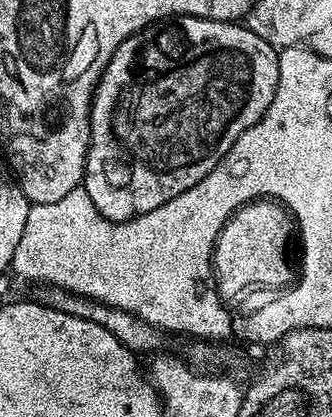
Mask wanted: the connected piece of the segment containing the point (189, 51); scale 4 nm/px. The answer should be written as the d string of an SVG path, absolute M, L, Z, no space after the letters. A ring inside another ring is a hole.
M175 16L156 24L150 24L144 30L132 34L112 54L108 66L103 70L98 84L94 88L94 101L90 103L90 141L88 142L88 154L86 155L86 174L84 187L88 198L100 210L105 220L111 220L119 224L125 220L134 220L137 216L148 214L164 202L172 202L176 194L184 194L196 182L200 182L213 170L216 162L228 154L230 147L255 124L268 110L272 98L276 94L278 85L278 52L264 38L256 38L252 30L246 28L245 23L231 22L228 20L205 20L195 16Z

